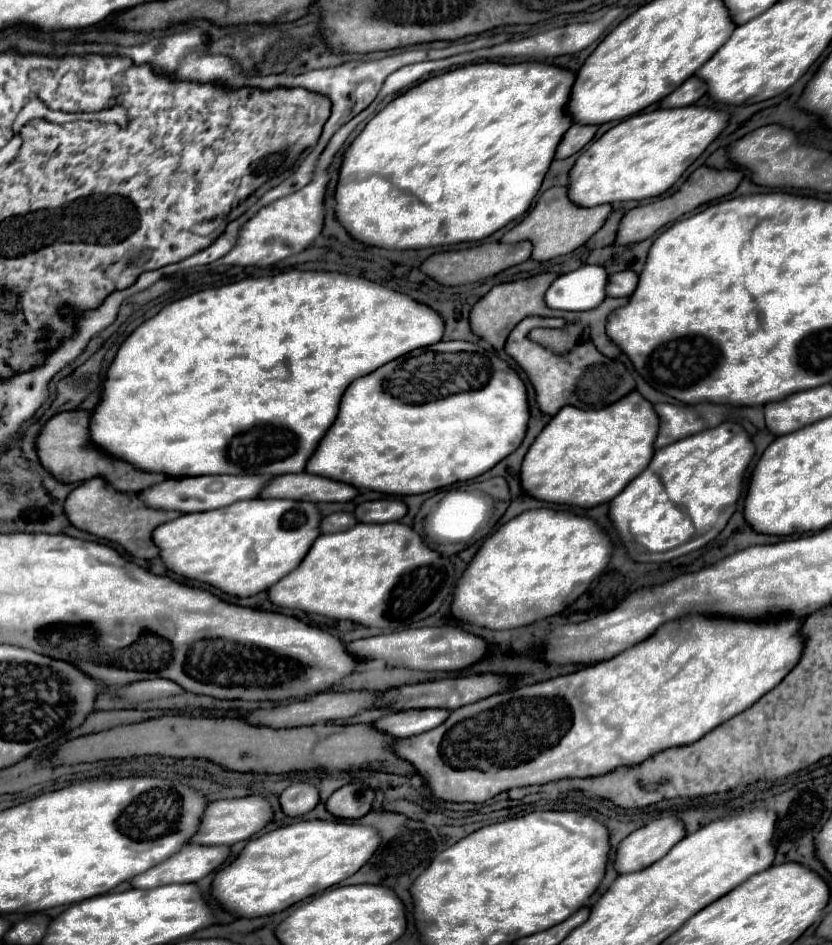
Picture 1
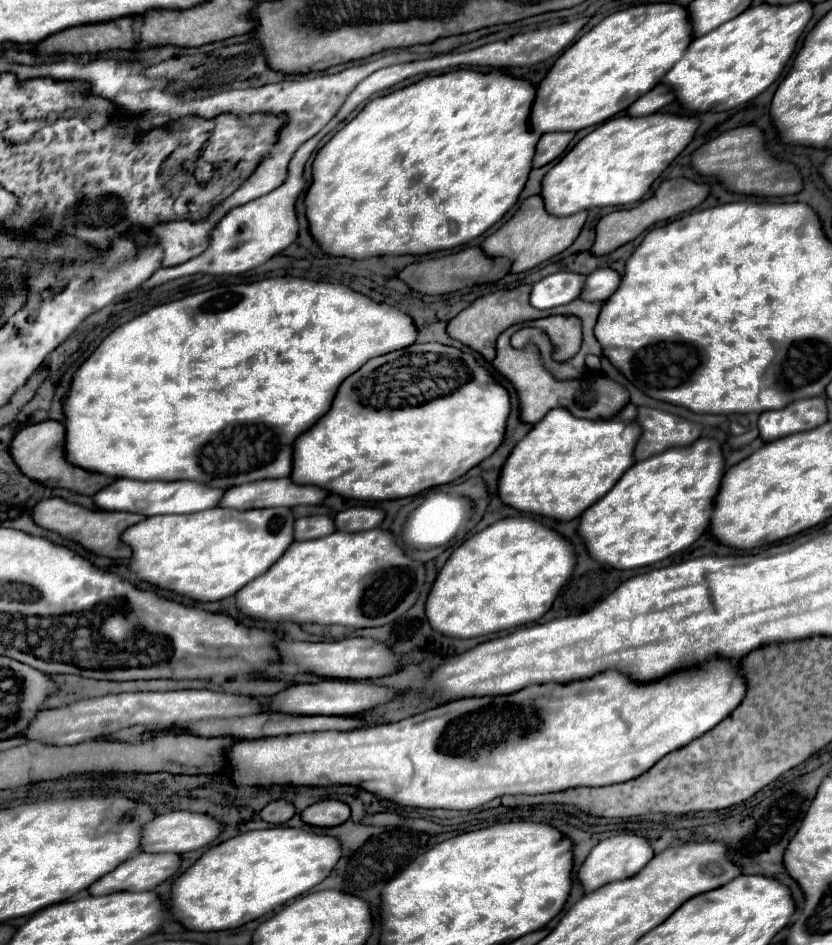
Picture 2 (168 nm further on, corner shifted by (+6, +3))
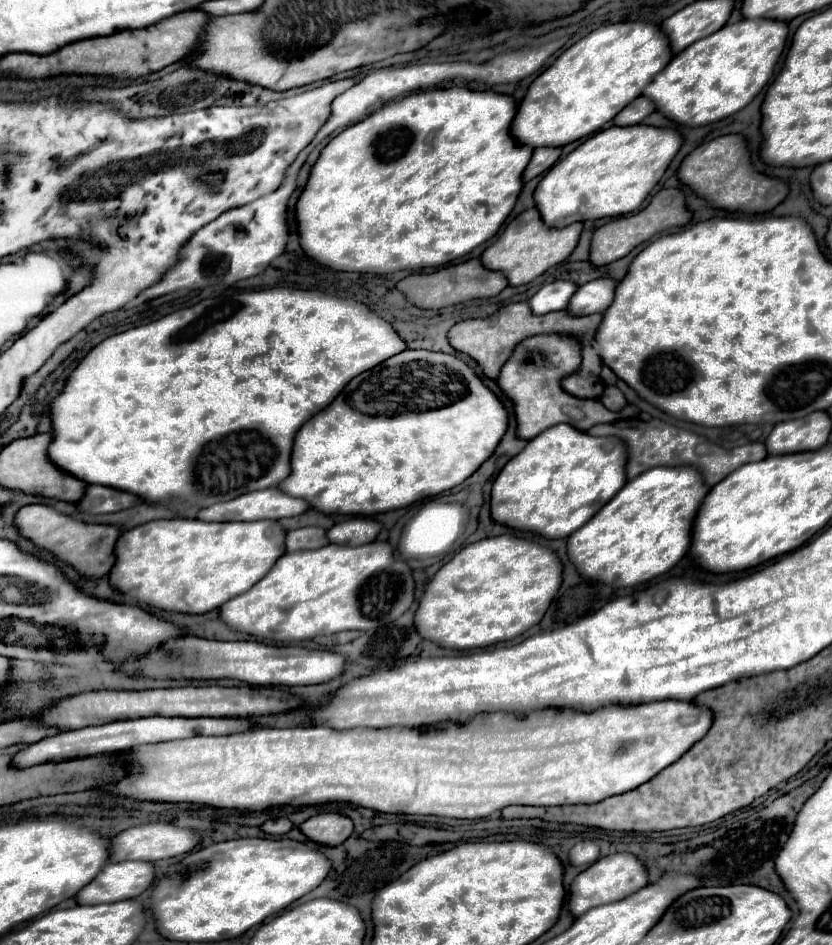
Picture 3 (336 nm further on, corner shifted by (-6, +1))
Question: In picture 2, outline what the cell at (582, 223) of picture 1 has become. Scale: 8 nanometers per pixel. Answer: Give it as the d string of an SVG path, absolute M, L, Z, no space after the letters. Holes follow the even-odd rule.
M534 195L534 197L528 197L520 205L520 209L496 233L486 237L480 247L490 257L508 257L512 261L510 273L522 273L568 249L578 237L584 221L586 221L586 211L580 211L576 215L562 217L562 219L548 215L544 209L542 197Z

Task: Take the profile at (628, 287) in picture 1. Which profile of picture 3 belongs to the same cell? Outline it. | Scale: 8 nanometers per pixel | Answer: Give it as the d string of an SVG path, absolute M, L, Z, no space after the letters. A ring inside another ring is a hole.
M610 277L594 279L590 283L584 283L572 301L568 303L568 311L572 315L592 315L592 313L604 313L612 301L616 291L616 281Z

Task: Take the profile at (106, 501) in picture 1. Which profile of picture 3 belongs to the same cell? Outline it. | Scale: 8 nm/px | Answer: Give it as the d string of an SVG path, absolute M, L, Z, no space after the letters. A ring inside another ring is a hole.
M26 505L16 513L16 525L20 533L28 539L32 539L36 545L50 549L60 559L72 563L80 573L86 573L90 577L100 577L108 573L114 565L114 545L120 537L118 525L90 525L82 523L70 515L58 513L52 505Z

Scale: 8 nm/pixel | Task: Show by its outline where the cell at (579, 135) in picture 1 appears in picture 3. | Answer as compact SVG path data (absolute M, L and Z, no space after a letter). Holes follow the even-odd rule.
M538 147L534 149L532 161L528 163L526 171L524 171L524 181L530 181L542 173L546 173L558 159L560 159L562 147Z

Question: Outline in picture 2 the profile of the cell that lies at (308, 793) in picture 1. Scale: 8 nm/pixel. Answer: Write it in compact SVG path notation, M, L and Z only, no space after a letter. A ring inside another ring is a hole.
M272 801L258 815L266 823L282 825L282 823L286 823L294 815L294 807L290 803L286 803L286 801Z

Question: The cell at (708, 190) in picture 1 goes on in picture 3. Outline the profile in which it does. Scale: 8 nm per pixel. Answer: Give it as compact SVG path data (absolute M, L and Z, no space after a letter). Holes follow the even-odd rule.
M662 189L660 193L654 195L654 199L650 201L650 205L634 215L628 217L620 217L614 219L610 223L606 223L604 227L596 229L594 237L592 237L592 251L590 251L590 261L594 265L608 265L620 257L626 257L634 247L638 247L640 243L652 239L656 233L670 229L670 227L684 227L688 225L692 219L692 213L686 207L686 197L680 189Z

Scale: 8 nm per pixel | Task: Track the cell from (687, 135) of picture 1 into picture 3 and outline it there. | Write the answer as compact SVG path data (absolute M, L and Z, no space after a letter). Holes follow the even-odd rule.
M632 125L598 131L588 137L578 149L560 159L540 181L534 199L548 227L566 227L576 221L616 217L636 211L654 185L660 181L684 137L674 127Z

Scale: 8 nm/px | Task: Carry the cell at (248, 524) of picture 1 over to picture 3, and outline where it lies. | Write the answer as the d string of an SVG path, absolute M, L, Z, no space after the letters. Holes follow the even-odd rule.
M158 519L122 533L116 543L116 565L110 571L110 583L122 593L134 597L140 605L182 613L206 613L256 585L256 581L272 569L272 563L286 553L284 541L286 529L274 519L226 523L204 523L200 519Z

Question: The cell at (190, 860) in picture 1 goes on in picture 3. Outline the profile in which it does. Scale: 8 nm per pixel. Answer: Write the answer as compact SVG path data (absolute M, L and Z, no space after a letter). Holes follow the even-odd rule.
M120 861L108 863L106 869L84 889L80 889L78 903L96 905L132 899L142 895L156 879L156 865L150 861Z

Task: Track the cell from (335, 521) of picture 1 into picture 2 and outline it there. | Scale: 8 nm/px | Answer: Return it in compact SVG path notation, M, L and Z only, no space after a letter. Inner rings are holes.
M326 515L316 517L304 517L294 523L294 541L308 541L308 539L320 539L330 533L334 533L334 521Z

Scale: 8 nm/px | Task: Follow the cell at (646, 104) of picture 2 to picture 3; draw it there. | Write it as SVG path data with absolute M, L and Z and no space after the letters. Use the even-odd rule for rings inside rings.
M638 97L636 101L632 101L626 109L622 109L622 111L616 115L614 123L616 123L616 125L622 125L622 127L626 127L626 125L636 125L636 123L642 123L650 113L654 113L652 101L648 101L648 97Z

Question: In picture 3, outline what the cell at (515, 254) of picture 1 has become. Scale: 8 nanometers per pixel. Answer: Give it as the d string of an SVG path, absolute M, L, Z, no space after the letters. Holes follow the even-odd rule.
M468 259L458 265L440 267L432 273L414 273L406 279L402 279L396 287L408 297L410 303L422 307L422 309L440 309L456 303L464 303L470 299L480 297L494 297L508 285L508 279L500 271L488 271L480 259Z

